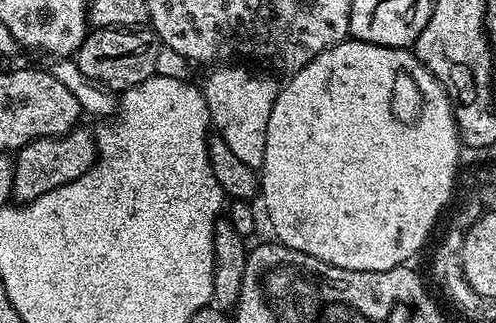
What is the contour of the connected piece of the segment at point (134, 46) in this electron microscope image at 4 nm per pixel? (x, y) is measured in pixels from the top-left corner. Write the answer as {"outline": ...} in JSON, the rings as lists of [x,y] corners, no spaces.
{"outline":[[[149,27],[137,28],[96,28],[87,31],[84,42],[77,50],[76,59],[80,71],[115,94],[144,82],[155,75],[158,68],[158,48],[160,41],[157,34]]]}

